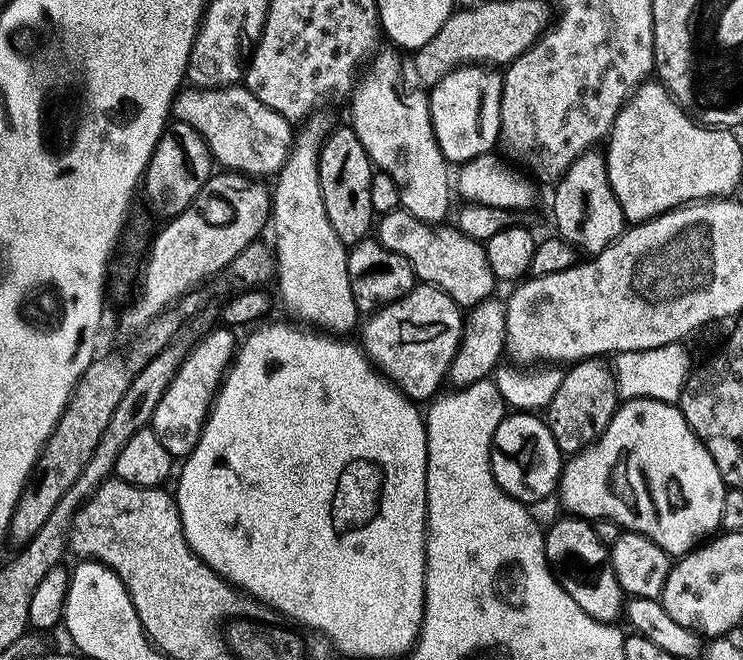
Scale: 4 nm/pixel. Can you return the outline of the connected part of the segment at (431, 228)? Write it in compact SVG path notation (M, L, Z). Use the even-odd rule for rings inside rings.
M397 210L383 213L375 221L374 236L386 250L394 250L394 254L402 254L402 258L410 262L417 281L440 288L461 309L467 310L489 299L498 281L490 270L487 247L479 240L463 236L459 228L448 229L448 226L444 222L427 224L414 218L414 214Z

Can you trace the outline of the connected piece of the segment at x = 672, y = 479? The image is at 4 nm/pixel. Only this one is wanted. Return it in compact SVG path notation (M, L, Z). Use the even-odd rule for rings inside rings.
M642 398L624 400L599 439L563 463L558 490L567 513L593 521L613 520L623 531L650 537L669 556L679 558L707 541L721 527L726 485L718 466L714 466L714 458L710 458L680 408L661 400Z

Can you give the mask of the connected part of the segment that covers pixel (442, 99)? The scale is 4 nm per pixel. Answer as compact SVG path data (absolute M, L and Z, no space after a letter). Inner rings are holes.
M492 66L455 68L450 74L443 76L437 84L431 85L428 97L430 118L438 146L447 158L449 165L459 166L467 160L487 156L497 147L500 139L500 103L502 102L503 89L504 77Z

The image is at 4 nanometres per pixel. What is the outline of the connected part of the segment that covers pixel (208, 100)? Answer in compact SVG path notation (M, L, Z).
M243 86L181 87L172 101L171 115L191 131L193 128L193 133L207 142L213 161L230 172L242 172L253 178L275 177L292 148L294 128L290 121L270 110L270 106L262 106Z

